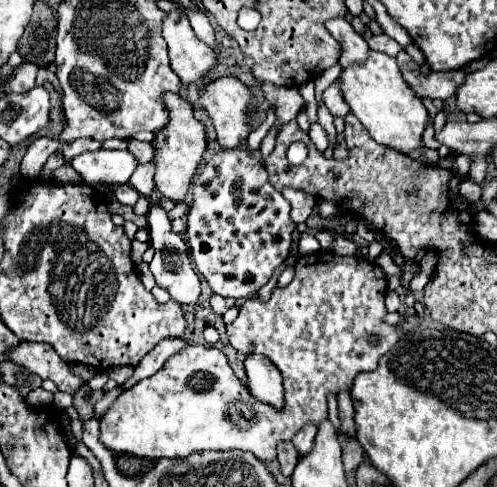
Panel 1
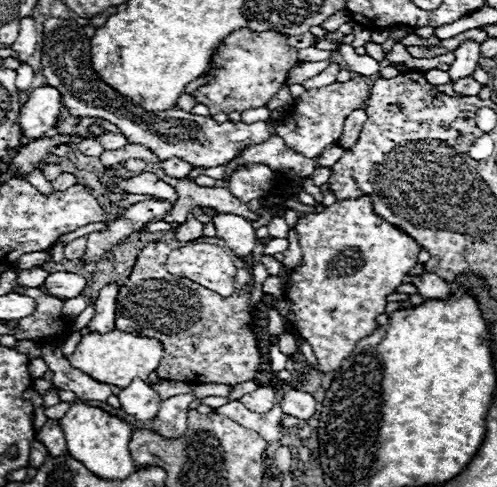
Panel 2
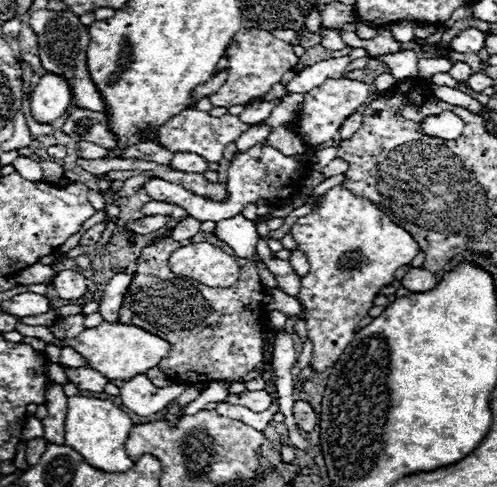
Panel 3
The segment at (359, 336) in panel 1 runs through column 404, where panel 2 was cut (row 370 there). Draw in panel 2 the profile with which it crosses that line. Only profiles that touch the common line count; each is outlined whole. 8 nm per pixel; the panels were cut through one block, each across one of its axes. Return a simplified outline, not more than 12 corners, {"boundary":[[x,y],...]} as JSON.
{"boundary":[[366,196],[298,218],[296,330],[332,372],[420,246]]}

